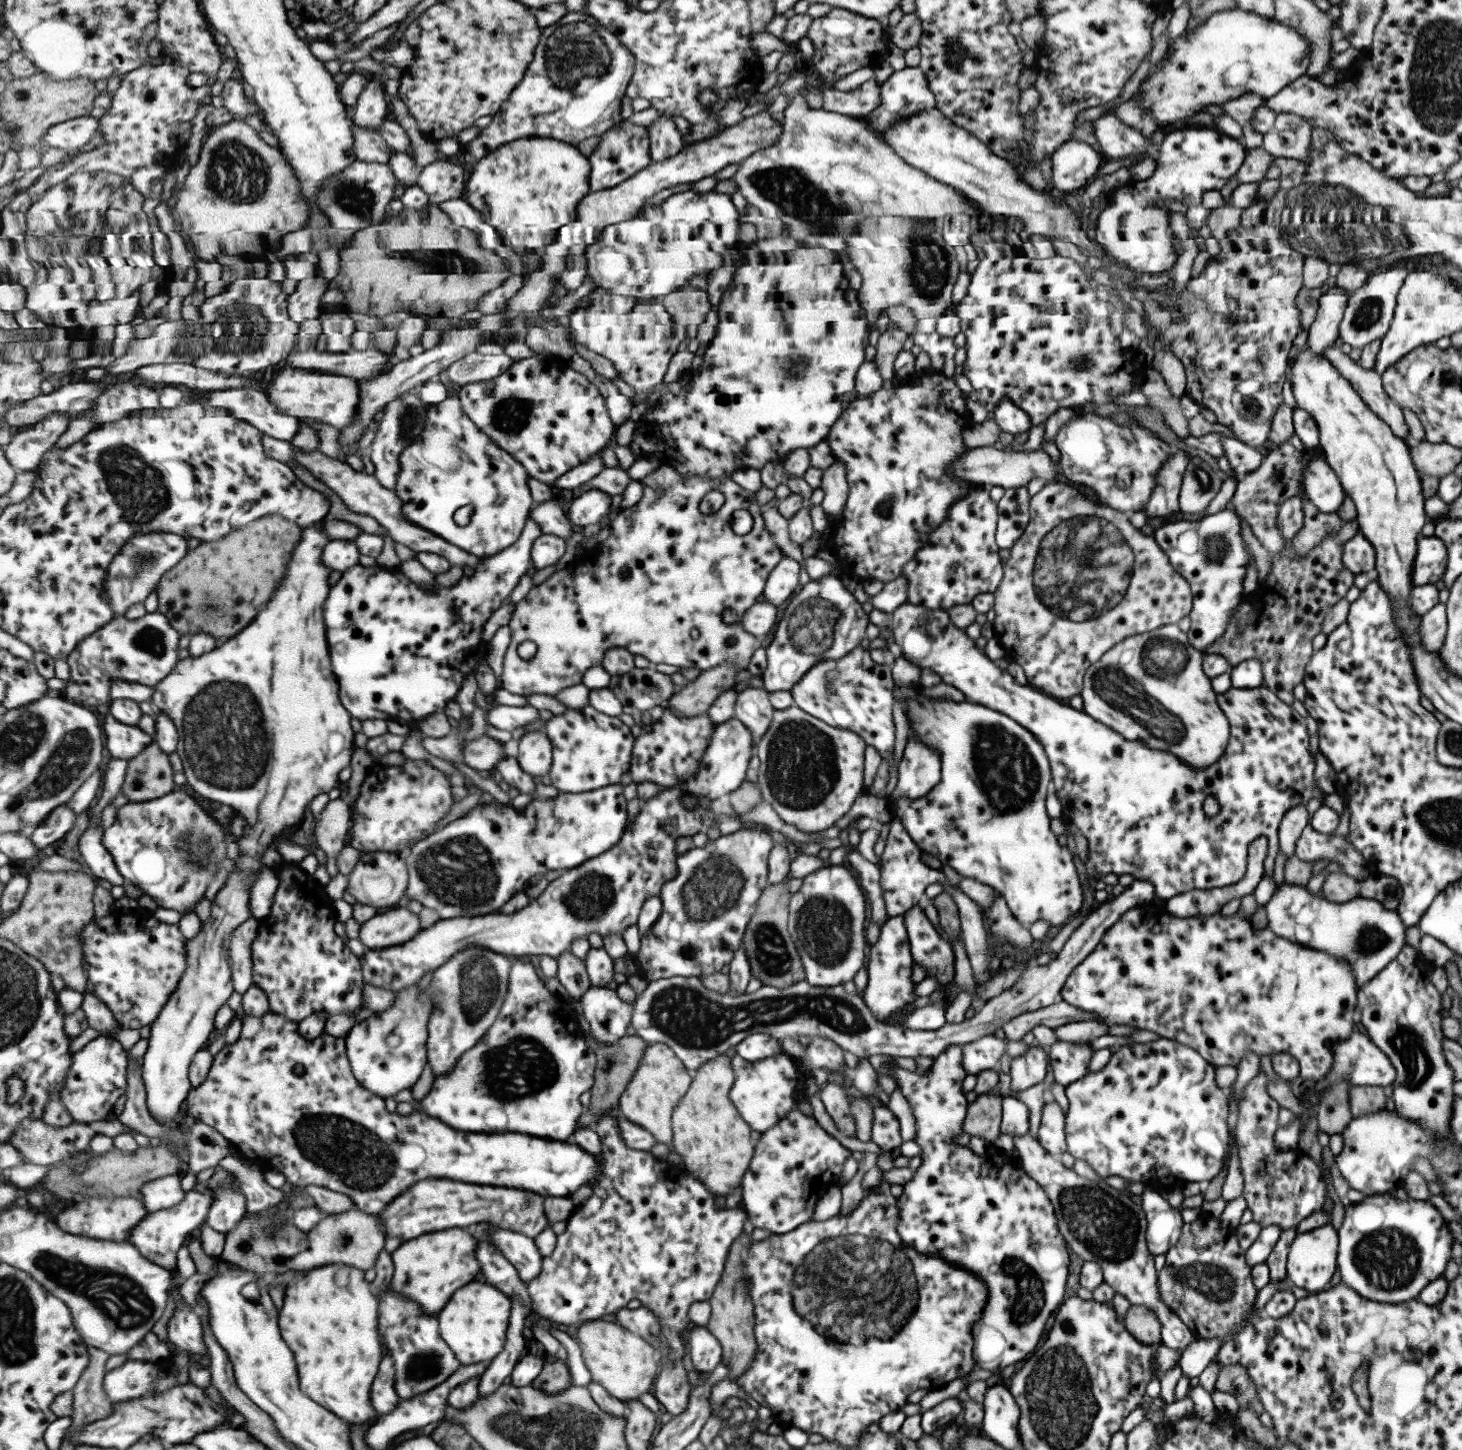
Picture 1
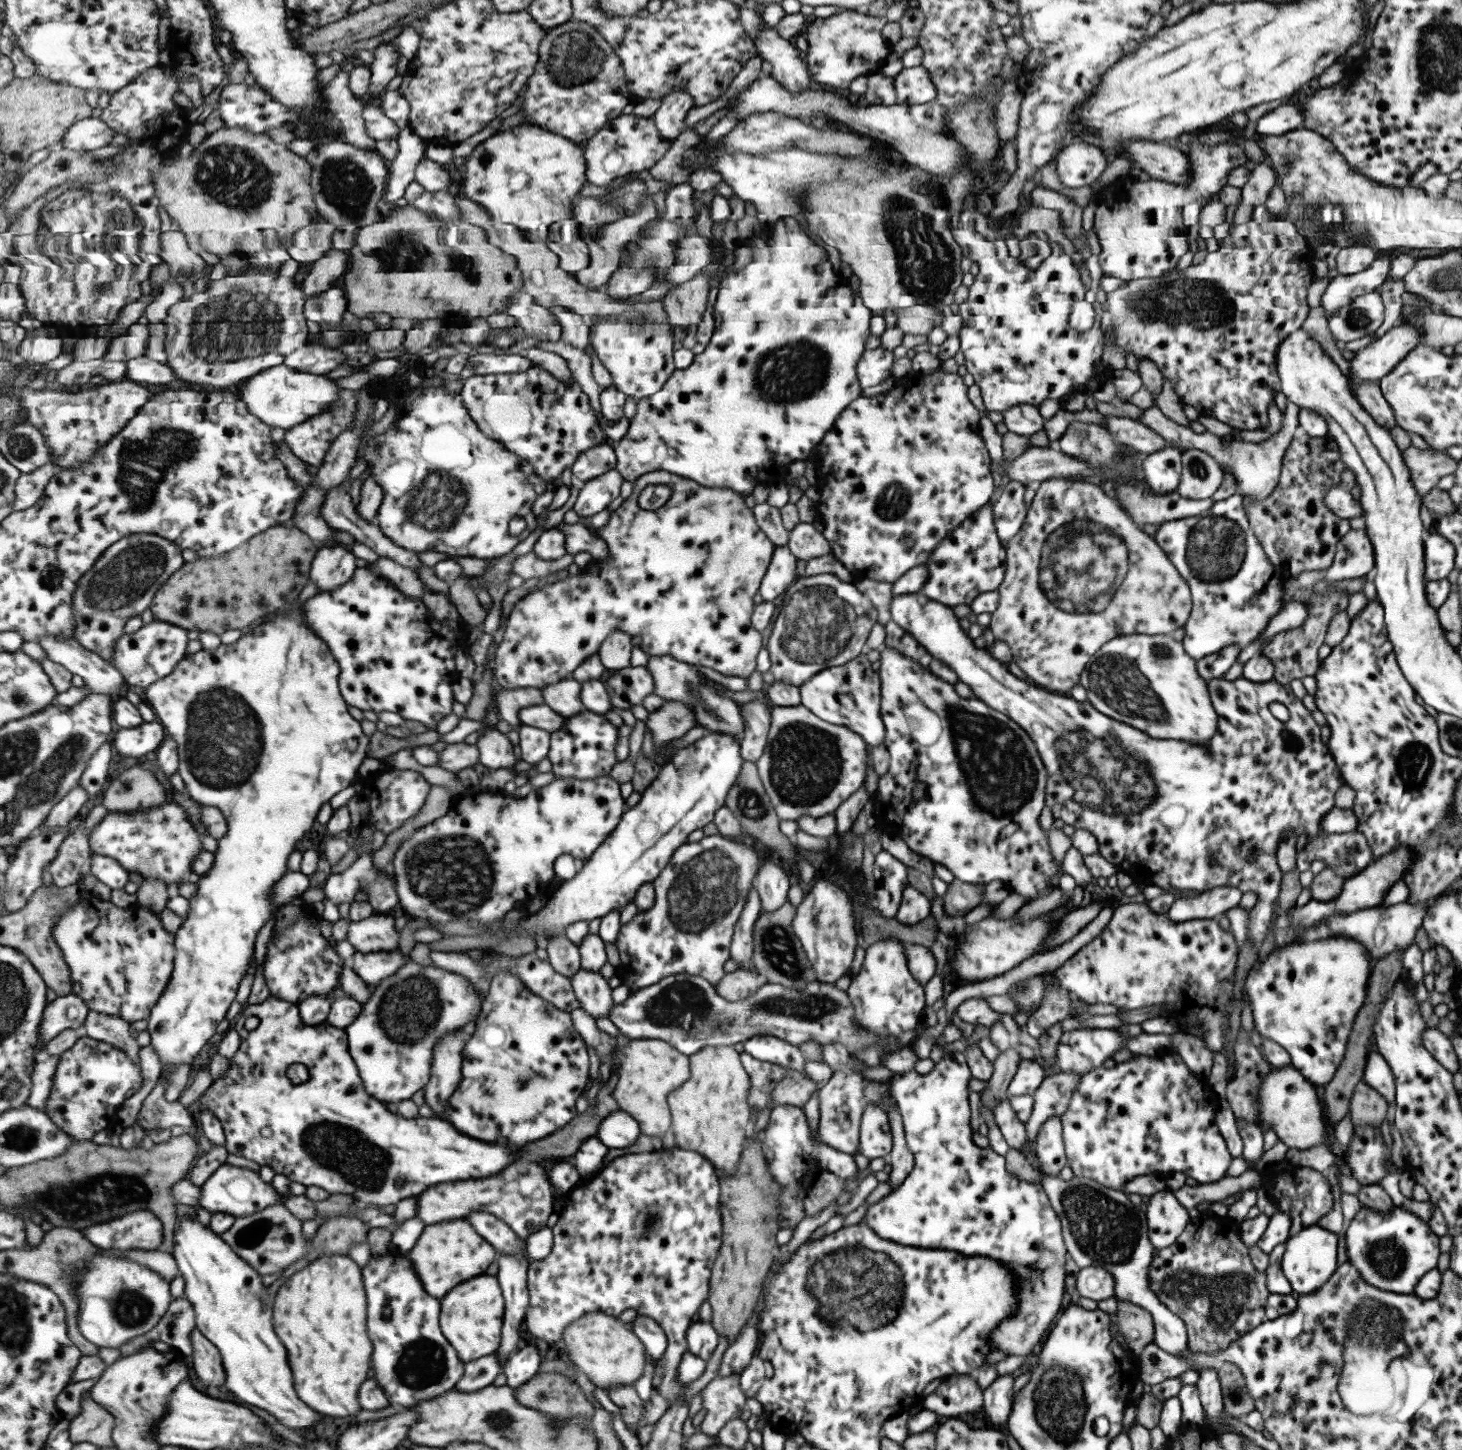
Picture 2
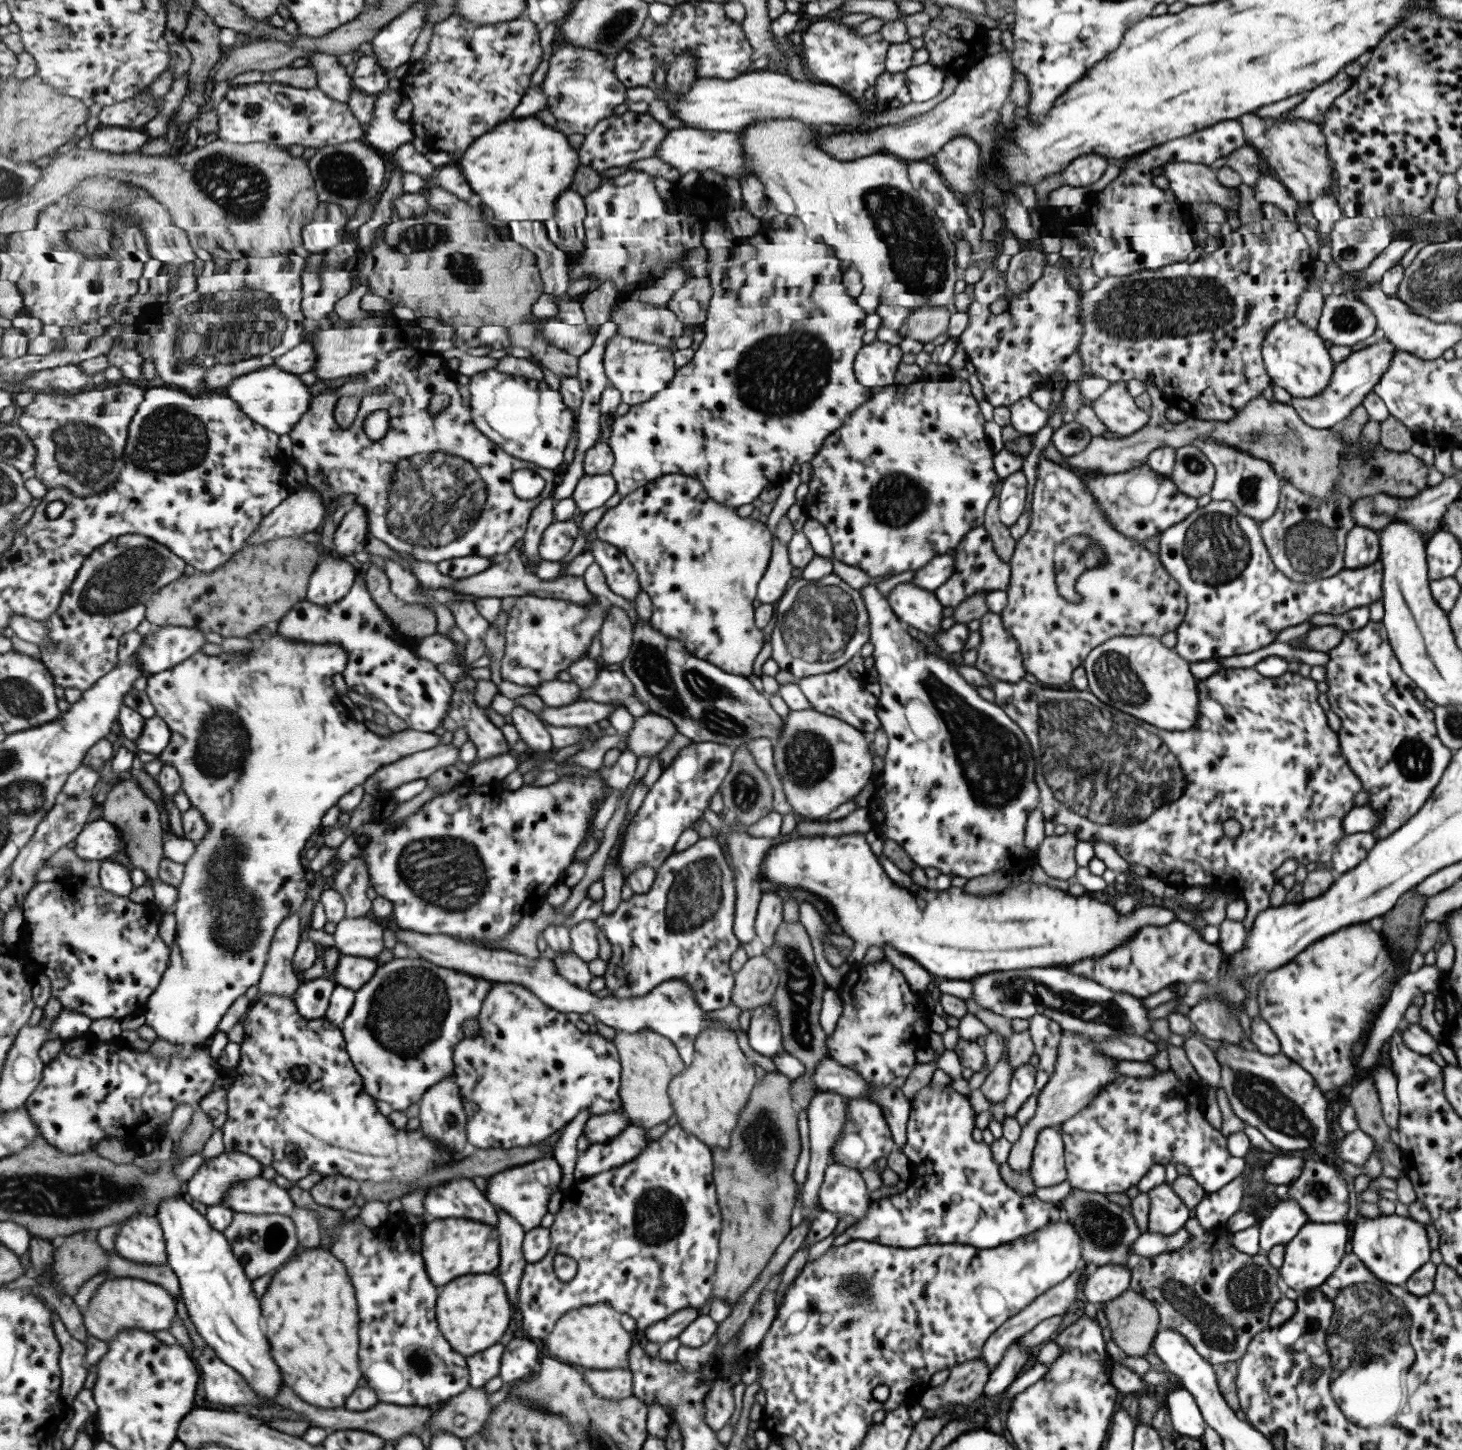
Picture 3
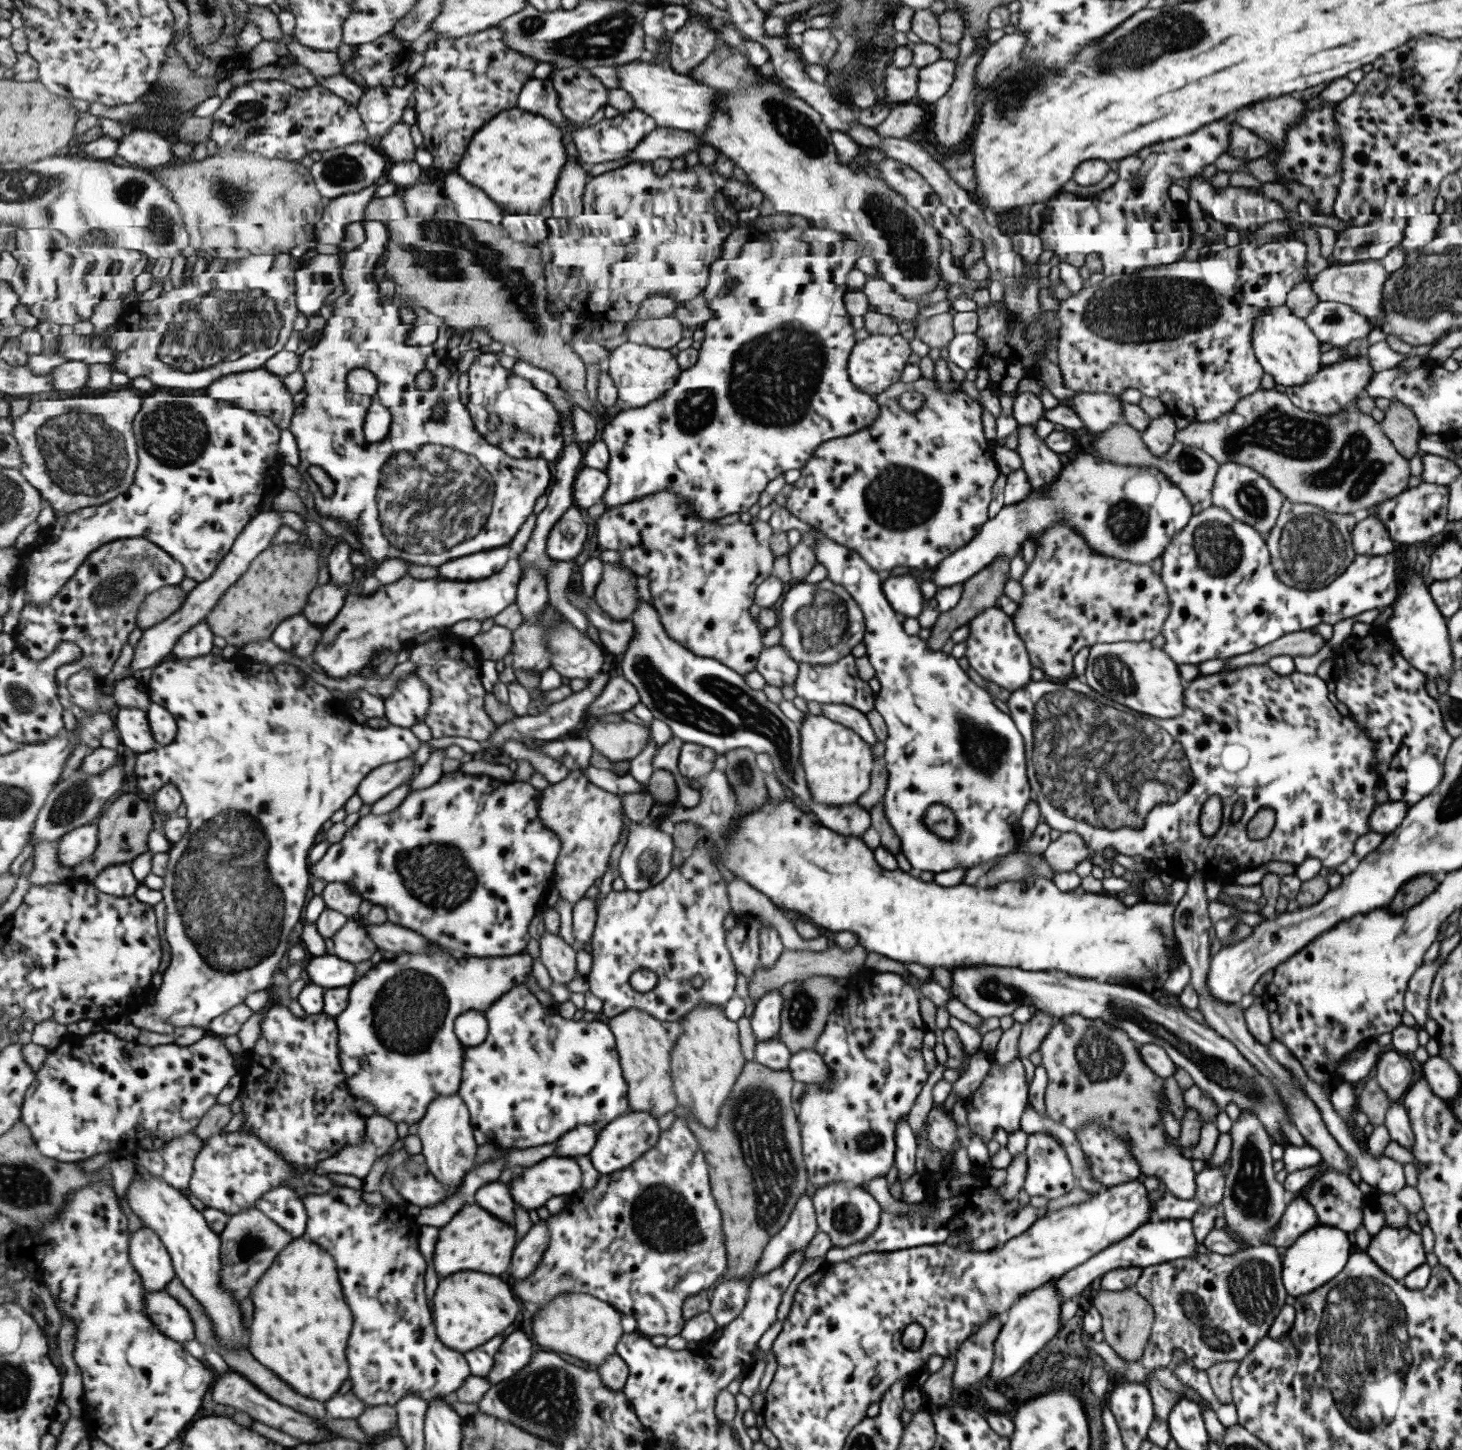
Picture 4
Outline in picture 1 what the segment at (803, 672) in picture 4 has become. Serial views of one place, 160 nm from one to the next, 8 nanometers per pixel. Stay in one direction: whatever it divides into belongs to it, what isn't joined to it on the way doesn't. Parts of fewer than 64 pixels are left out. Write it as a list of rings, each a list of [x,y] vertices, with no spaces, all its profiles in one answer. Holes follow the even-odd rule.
[[[858,644],[853,650],[846,652],[845,656],[837,660],[823,659],[814,664],[788,691],[795,707],[799,707],[807,715],[814,716],[829,726],[854,732],[866,746],[875,748],[881,758],[885,759],[890,770],[893,766],[894,744],[894,727],[891,718],[891,706],[894,701],[893,688],[894,682],[890,669],[886,665],[873,662],[869,657],[869,650],[863,649]]]

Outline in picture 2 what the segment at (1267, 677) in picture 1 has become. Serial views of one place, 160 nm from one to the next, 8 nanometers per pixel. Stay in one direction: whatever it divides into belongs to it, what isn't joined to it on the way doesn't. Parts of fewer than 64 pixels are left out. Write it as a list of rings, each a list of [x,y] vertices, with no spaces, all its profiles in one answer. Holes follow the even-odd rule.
[[[1336,581],[1328,583],[1326,590],[1320,590],[1315,596],[1310,596],[1310,600],[1303,604],[1307,609],[1307,618],[1301,626],[1282,630],[1271,636],[1273,638],[1263,647],[1260,654],[1269,659],[1273,665],[1273,679],[1279,684],[1288,685],[1295,678],[1314,676],[1319,664],[1317,650],[1324,643],[1327,625],[1335,614],[1345,610],[1348,605],[1348,598],[1349,596],[1336,584]]]

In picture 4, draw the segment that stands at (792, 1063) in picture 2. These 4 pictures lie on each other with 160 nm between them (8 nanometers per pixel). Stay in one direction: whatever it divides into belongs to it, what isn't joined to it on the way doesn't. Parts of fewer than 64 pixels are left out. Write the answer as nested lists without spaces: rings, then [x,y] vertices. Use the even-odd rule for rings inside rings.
[[[769,991],[754,1003],[753,1013],[749,1017],[755,1040],[764,1041],[778,1034],[782,996],[780,992]]]

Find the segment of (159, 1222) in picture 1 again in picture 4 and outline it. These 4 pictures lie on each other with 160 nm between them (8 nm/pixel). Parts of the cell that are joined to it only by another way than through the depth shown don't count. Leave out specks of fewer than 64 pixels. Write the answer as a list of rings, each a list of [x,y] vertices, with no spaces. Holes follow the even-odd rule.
[[[287,1186],[274,1188],[257,1201],[256,1208],[293,1234],[295,1239],[307,1235],[308,1208],[304,1197],[299,1196],[294,1189]]]

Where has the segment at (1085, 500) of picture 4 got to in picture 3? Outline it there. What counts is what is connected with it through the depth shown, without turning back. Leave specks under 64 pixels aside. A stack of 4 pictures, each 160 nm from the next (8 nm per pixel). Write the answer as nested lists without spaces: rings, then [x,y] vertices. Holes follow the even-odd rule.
[[[1139,465],[1122,473],[1089,472],[1078,475],[1106,519],[1112,524],[1113,530],[1137,542],[1143,542],[1157,534],[1161,535],[1166,528],[1181,522],[1197,510],[1196,499],[1179,492],[1170,478],[1153,472],[1147,465]],[[950,553],[933,557],[925,566],[914,571],[911,583],[926,591],[939,588],[953,572],[954,558]]]

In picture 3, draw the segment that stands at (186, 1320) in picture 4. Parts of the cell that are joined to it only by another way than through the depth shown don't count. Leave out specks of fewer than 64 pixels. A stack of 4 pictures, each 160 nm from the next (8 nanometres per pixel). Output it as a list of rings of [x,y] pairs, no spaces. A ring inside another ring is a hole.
[[[108,1277],[91,1296],[85,1307],[84,1323],[92,1336],[108,1342],[128,1328],[140,1328],[147,1332],[170,1330],[177,1318],[175,1297],[163,1285],[139,1277]]]

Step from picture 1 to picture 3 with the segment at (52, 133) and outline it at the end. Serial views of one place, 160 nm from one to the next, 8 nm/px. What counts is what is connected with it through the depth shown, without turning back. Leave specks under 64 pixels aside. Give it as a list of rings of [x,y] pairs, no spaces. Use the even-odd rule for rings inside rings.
[[[100,124],[91,134],[95,149],[112,153],[139,153],[152,138],[144,130]]]

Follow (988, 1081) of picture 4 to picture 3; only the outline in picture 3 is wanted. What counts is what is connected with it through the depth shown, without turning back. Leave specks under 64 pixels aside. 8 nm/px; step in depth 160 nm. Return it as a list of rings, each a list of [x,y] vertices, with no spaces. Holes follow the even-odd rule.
[[[1029,1063],[1022,1064],[1012,1070],[1008,1091],[1002,1103],[995,1103],[989,1106],[989,1116],[997,1122],[1002,1122],[1006,1116],[1015,1116],[1030,1096],[1035,1094],[1034,1074],[1036,1067]]]

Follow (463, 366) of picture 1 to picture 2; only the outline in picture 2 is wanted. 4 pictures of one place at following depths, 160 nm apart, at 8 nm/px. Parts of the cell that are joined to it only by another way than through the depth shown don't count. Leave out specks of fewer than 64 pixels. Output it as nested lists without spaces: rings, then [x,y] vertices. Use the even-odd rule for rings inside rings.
[[[479,353],[467,359],[475,369],[476,375],[513,374],[527,372],[535,362],[517,354]]]

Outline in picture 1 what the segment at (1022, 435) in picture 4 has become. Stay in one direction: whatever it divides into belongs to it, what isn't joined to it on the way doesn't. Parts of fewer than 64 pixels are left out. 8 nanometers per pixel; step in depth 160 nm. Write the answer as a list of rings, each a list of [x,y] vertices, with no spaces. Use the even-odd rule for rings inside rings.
[[[1046,482],[1039,492],[1030,497],[1028,502],[1028,523],[1023,534],[1013,546],[1009,547],[1009,558],[1002,564],[1002,579],[992,593],[994,603],[992,609],[995,616],[990,623],[993,638],[999,641],[1004,658],[1021,666],[1027,684],[1036,691],[1041,691],[1054,699],[1067,702],[1072,696],[1080,693],[1082,681],[1087,668],[1100,659],[1100,656],[1125,637],[1151,632],[1165,625],[1173,625],[1191,610],[1192,594],[1189,583],[1169,564],[1167,555],[1154,542],[1154,538],[1145,536],[1129,523],[1129,514],[1111,507],[1091,502],[1067,483]]]

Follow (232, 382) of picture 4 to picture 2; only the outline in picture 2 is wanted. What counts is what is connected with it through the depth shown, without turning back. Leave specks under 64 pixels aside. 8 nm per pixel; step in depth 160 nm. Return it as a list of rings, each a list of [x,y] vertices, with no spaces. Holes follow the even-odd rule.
[[[280,364],[248,379],[238,389],[238,394],[251,414],[272,428],[284,428],[288,431],[307,422],[312,416],[327,411],[327,408],[331,410],[331,404],[341,398],[341,388],[335,384],[333,378],[297,372],[286,364]]]

